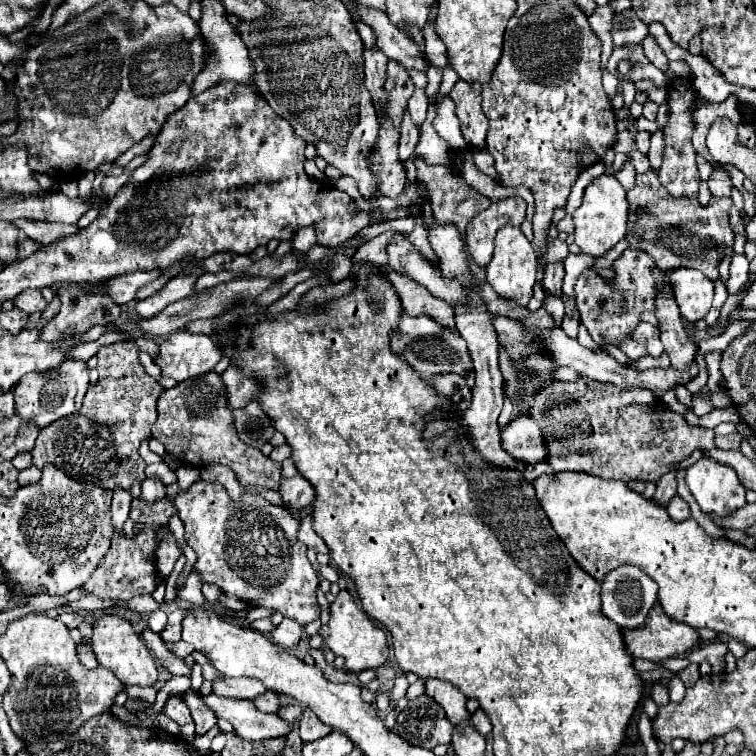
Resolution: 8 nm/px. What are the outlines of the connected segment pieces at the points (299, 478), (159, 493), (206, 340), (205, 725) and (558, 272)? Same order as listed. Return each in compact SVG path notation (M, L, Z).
M295 475L291 479L281 479L279 493L281 493L281 499L287 503L287 507L293 507L293 509L311 505L313 497L315 497L313 485L303 475Z
M145 479L141 483L141 501L143 503L155 503L157 499L165 497L165 485L159 479Z
M181 329L159 345L155 363L161 367L165 377L185 381L211 371L221 361L221 357L223 349L211 335L189 333Z
M191 689L191 691L185 695L185 703L187 703L187 707L191 709L197 735L207 733L207 731L217 723L217 715L199 699L199 693L197 693L197 691Z
M563 261L547 263L547 267L545 267L545 277L543 277L543 289L549 291L549 293L559 295L561 285L563 285L563 275L565 275Z

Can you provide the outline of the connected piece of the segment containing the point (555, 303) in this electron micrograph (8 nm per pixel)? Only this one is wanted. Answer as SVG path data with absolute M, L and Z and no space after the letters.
M551 295L547 301L543 301L543 305L545 305L547 313L549 313L549 315L553 315L555 325L561 325L561 321L563 321L563 313L565 313L565 309L563 309L563 301L561 301L559 297Z

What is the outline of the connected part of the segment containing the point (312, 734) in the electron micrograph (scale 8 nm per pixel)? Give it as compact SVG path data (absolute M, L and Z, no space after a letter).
M309 709L303 711L303 719L299 723L299 735L303 741L315 741L329 733L331 733L331 729L325 723L321 723L313 711L309 711Z

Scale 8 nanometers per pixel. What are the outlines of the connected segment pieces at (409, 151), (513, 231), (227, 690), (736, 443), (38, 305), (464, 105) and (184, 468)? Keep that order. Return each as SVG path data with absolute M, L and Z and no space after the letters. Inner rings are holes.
M405 109L403 113L403 123L401 123L401 139L399 139L399 157L405 161L413 155L413 149L419 141L419 129L417 125L409 119L409 111Z
M501 227L495 237L495 253L489 265L485 267L487 271L487 281L493 285L493 289L505 297L513 299L519 305L527 305L529 299L533 297L533 285L535 285L535 275L537 275L537 255L529 243L529 239L521 233L519 227Z
M219 675L213 681L213 693L221 695L221 697L235 697L235 699L253 699L261 693L265 693L267 689L263 687L263 683L257 683L257 679L249 679L249 677L233 677L229 679L227 675Z
M731 433L731 435L723 435L723 437L715 437L715 445L719 449L737 451L741 447L741 435L739 433Z
M23 291L21 295L17 295L15 305L25 311L25 313L33 313L33 311L43 311L47 307L47 301L43 299L41 291Z
M459 79L449 97L457 105L457 117L461 121L461 131L465 141L471 147L485 147L487 117L481 109L481 85L465 83L463 79Z
M183 463L179 469L177 469L177 479L179 479L179 487L185 491L189 489L189 485L193 485L195 481L199 481L199 469L189 465L189 463Z

